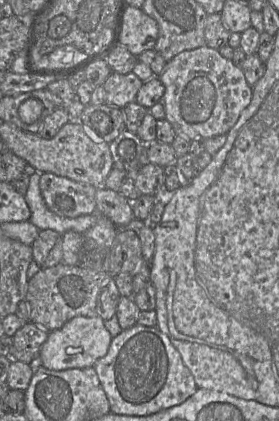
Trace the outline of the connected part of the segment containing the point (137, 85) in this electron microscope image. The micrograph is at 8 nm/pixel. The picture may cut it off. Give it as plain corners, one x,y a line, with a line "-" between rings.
112,72
102,85
106,104
123,109
127,104
136,101
143,83
133,72
128,74

